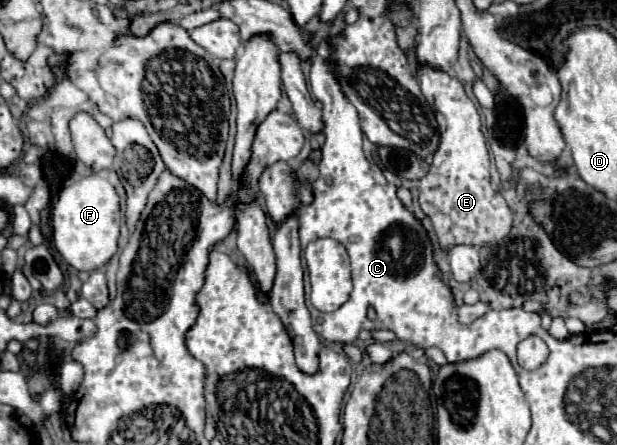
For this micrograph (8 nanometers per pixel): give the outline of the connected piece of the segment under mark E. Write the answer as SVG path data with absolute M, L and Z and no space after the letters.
M422 67L418 69L418 81L422 95L426 97L430 109L436 115L438 131L440 131L440 143L438 149L432 155L430 171L420 179L420 207L430 217L438 245L442 251L450 251L456 245L474 245L484 247L490 243L498 243L510 233L512 227L512 211L508 209L506 201L500 193L496 193L490 185L490 159L484 145L484 135L480 131L480 115L474 107L474 103L468 99L468 95L462 89L462 83L454 77L450 77L444 71Z

